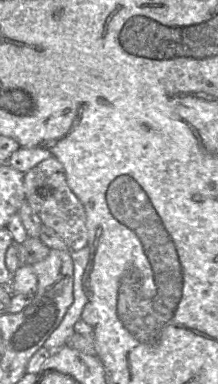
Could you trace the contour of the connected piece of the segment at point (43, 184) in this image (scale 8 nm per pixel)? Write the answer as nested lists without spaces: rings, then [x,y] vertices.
[[[51,156],[24,173],[26,201],[39,216],[42,223],[53,229],[70,248],[80,250],[88,245],[86,213],[83,204],[67,183],[62,163]]]

